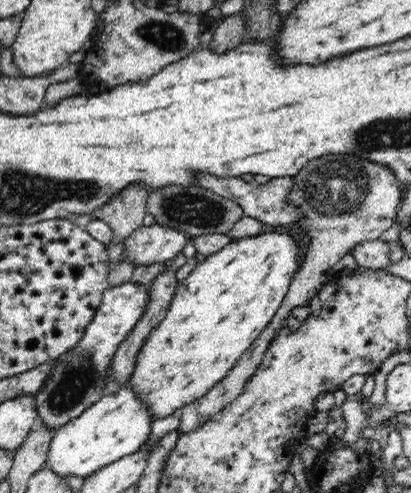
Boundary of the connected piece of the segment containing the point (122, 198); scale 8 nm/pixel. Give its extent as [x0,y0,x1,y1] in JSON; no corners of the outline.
[97,184,149,263]

